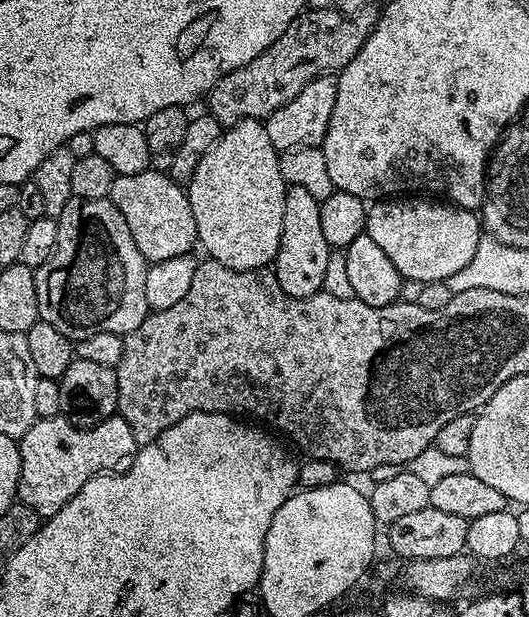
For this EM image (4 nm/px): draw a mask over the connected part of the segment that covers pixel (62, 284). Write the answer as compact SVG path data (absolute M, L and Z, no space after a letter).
M75 198L68 202L68 206L64 206L56 219L56 250L50 255L50 260L36 272L36 298L40 319L56 326L56 330L60 330L60 334L67 336L71 342L88 338L88 334L101 332L125 337L127 332L136 330L136 326L140 326L140 322L144 322L148 315L144 298L148 262L140 254L140 250L136 250L136 242L132 242L132 230L128 230L128 222L124 222L124 214L116 210L109 198Z

